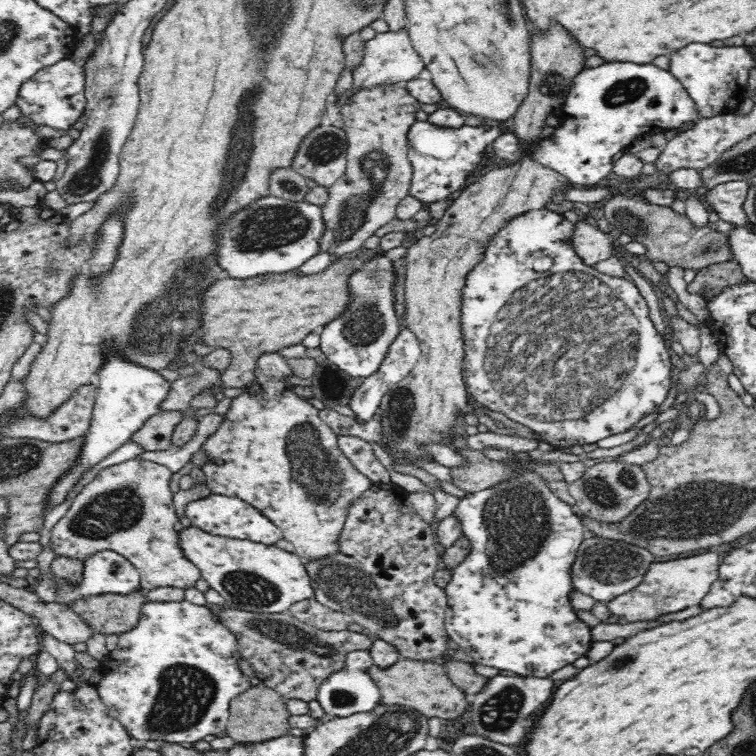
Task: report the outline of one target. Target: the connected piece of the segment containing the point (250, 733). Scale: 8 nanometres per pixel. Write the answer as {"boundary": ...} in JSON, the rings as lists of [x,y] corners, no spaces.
{"boundary":[[[265,684],[254,685],[233,699],[229,708],[227,735],[237,744],[256,744],[270,741],[289,732],[289,716],[287,700]]]}

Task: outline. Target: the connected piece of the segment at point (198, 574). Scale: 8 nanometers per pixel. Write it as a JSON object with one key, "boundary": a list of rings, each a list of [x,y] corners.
{"boundary":[[[130,459],[114,466],[101,468],[92,480],[69,502],[68,510],[51,530],[51,543],[56,556],[86,560],[90,555],[111,550],[126,557],[139,571],[140,588],[161,587],[188,590],[203,578],[202,572],[185,557],[176,536],[174,524],[179,517],[174,507],[174,489],[170,486],[172,471],[162,464],[148,460]]]}

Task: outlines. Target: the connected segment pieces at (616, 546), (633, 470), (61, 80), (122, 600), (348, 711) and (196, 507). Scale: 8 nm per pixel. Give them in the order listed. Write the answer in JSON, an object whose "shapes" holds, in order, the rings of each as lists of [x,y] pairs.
{"shapes":[[[[592,537],[584,539],[578,547],[573,572],[574,591],[580,591],[601,603],[613,601],[622,594],[629,593],[642,582],[646,570],[658,560],[649,550],[632,543]]],[[[599,460],[590,463],[582,478],[568,483],[568,490],[574,499],[573,511],[602,523],[620,522],[632,513],[642,501],[649,497],[650,485],[642,466],[620,460]]],[[[65,58],[38,70],[33,77],[25,80],[15,105],[20,109],[20,115],[27,118],[36,129],[48,127],[68,136],[74,124],[85,114],[85,95],[85,70],[82,63]]],[[[134,589],[130,594],[92,595],[71,604],[70,608],[92,626],[95,633],[107,636],[126,633],[134,628],[148,602],[139,589]]],[[[370,649],[350,651],[346,656],[344,668],[335,672],[320,686],[317,702],[324,708],[328,716],[345,717],[358,712],[372,712],[376,706],[380,706],[378,687],[365,673],[365,670],[373,663]]],[[[210,494],[202,499],[194,499],[185,507],[186,516],[191,520],[195,528],[203,532],[220,537],[232,537],[240,540],[274,545],[282,538],[282,531],[268,517],[263,515],[254,506],[244,499],[238,499],[236,495]]]]}

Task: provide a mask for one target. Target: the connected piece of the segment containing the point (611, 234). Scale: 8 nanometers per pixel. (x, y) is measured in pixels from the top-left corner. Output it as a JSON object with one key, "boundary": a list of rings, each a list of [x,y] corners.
{"boundary":[[[580,217],[574,226],[573,234],[574,250],[588,266],[614,256],[612,250],[617,244],[617,233],[614,230],[599,230]]]}

